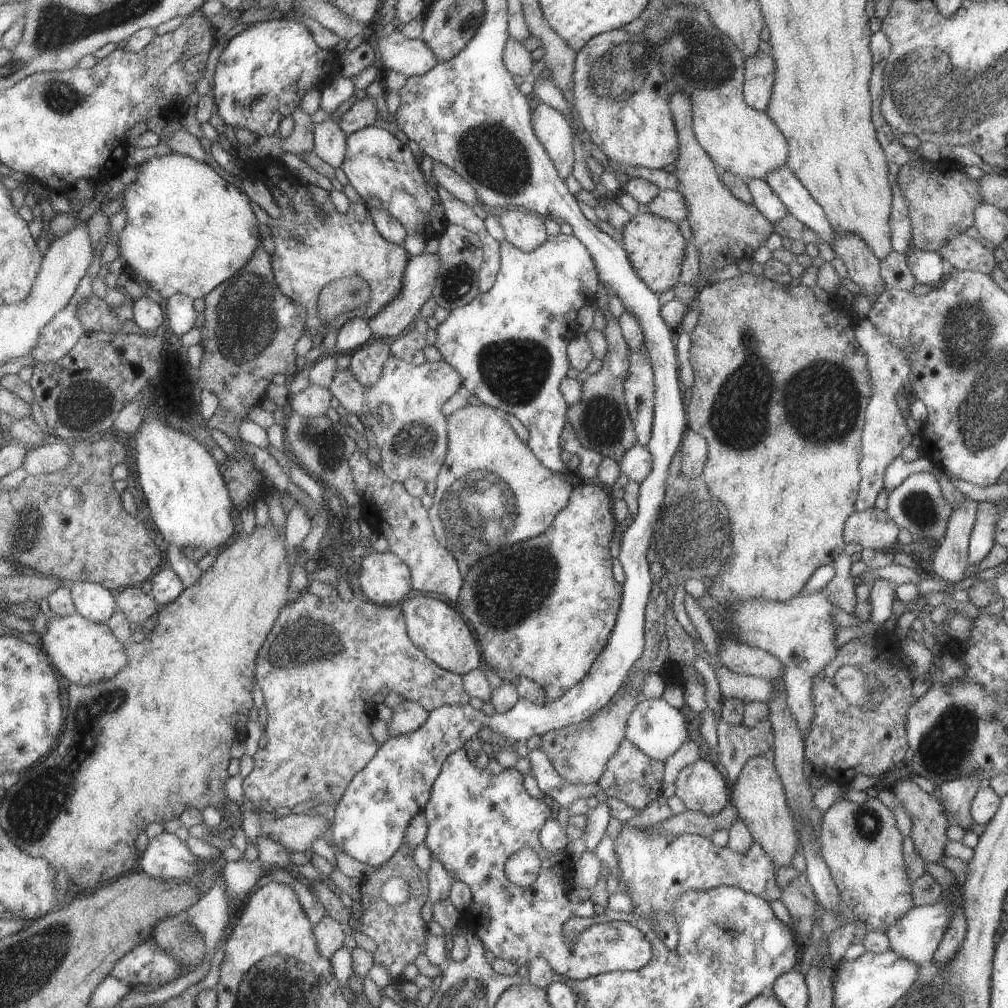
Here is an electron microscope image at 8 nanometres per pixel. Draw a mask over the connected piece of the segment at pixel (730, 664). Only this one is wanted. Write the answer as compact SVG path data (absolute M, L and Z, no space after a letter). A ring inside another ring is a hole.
M727 637L723 641L718 640L718 657L721 664L731 672L761 677L768 681L782 680L782 664L774 656L738 643L735 639Z

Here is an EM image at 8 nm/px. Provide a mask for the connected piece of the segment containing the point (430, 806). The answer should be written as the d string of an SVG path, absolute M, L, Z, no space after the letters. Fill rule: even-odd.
M457 749L453 751L441 765L439 774L435 777L433 784L431 785L430 795L425 806L422 808L422 813L425 815L427 821L427 830L425 838L423 839L423 844L430 850L430 856L438 860L441 863L445 872L452 878L453 881L460 880L463 884L467 884L470 888L471 901L466 908L465 912L461 914L461 919L467 930L473 931L474 935L482 942L484 950L489 950L493 954L495 959L501 959L502 961L513 964L519 968L519 966L526 967L531 959L536 959L541 957L545 959L548 965L551 967L553 972L556 972L559 976L567 977L568 979L575 979L576 981L582 981L586 978L591 978L603 973L608 973L611 971L634 971L639 967L642 967L651 956L651 947L649 941L644 938L644 936L631 926L631 924L625 921L611 920L607 922L601 922L597 924L592 924L589 928L583 930L578 936L573 940L569 940L563 932L564 922L569 918L573 917L573 904L567 900L567 884L570 882L569 872L572 868L571 861L568 859L565 851L550 853L547 852L539 842L539 831L543 826L543 823L549 819L549 814L551 814L551 809L548 808L541 799L534 799L527 795L525 788L522 786L523 775L519 774L516 770L510 767L505 768L505 772L497 776L489 776L486 769L479 770L475 768L471 762L467 759L464 753L464 749ZM529 847L540 856L540 870L535 881L526 887L517 886L509 882L503 873L503 864L509 858L513 852L521 850L521 848Z

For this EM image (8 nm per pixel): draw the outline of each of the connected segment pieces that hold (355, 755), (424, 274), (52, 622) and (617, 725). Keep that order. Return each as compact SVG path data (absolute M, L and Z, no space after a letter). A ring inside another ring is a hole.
M300 592L296 596L291 596L279 611L271 630L267 633L256 654L253 676L254 682L261 689L264 707L266 708L264 734L267 742L263 748L258 748L252 755L251 772L242 780L241 786L244 797L251 802L253 807L256 807L258 812L265 806L272 808L287 806L287 808L291 809L295 804L309 800L309 798L318 800L319 803L329 802L334 808L334 804L341 798L342 792L347 784L350 783L350 779L371 760L379 746L369 734L369 723L375 718L375 705L371 702L373 694L377 694L377 692L381 692L383 695L397 693L403 699L418 702L427 712L431 712L433 709L443 705L464 705L470 699L470 696L463 690L462 676L439 668L409 640L399 605L378 605L354 598L349 602L344 602L337 594L331 594L325 598L317 598L311 593Z
M421 254L411 257L404 266L402 281L398 293L390 300L390 303L376 314L367 319L368 327L371 329L373 339L390 341L397 334L401 334L409 322L414 320L415 314L419 313L421 305L430 298L434 285L434 278L438 267L435 254Z
M77 612L62 617L51 615L45 634L41 637L40 645L48 652L53 668L67 682L76 685L94 685L107 680L117 674L128 661L124 645L113 636L106 623L87 620Z
M633 672L625 679L624 691L616 692L600 709L588 719L565 725L563 728L551 729L542 734L539 749L552 764L554 771L570 785L590 785L597 783L603 774L609 757L626 738L625 727L633 707L641 701L639 692L643 686L645 672Z

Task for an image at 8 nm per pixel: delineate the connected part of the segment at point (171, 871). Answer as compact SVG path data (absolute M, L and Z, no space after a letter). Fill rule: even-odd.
M163 831L149 838L138 856L140 870L158 879L196 879L200 862L182 840Z

